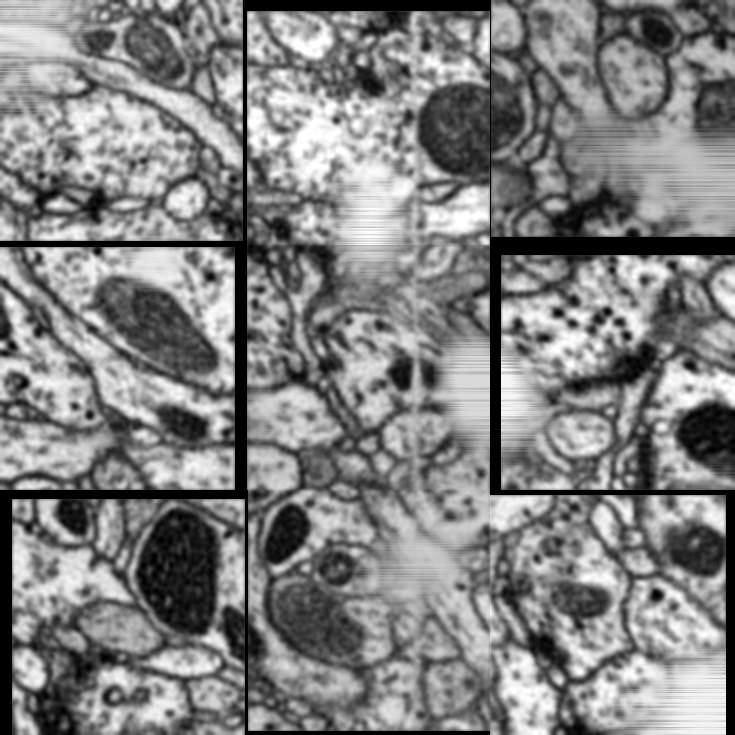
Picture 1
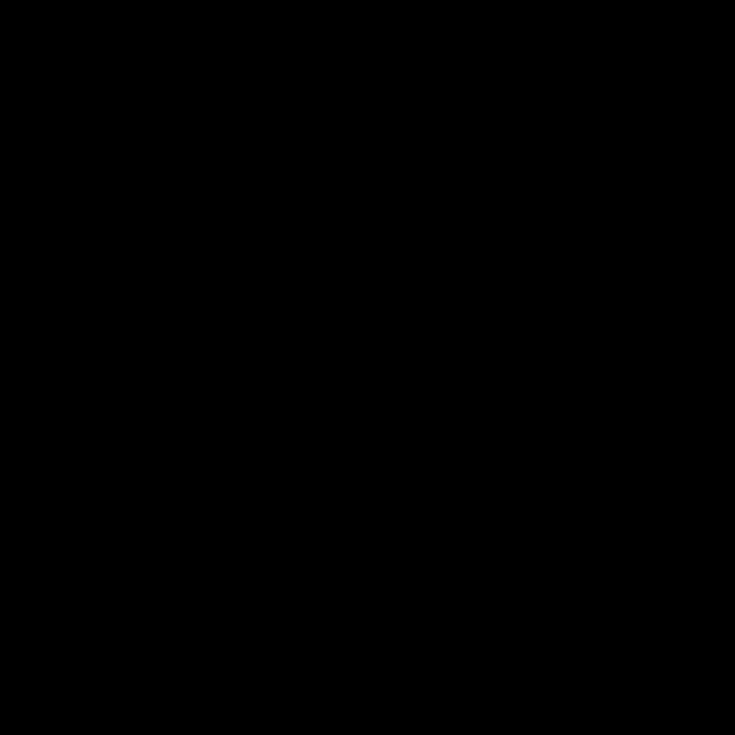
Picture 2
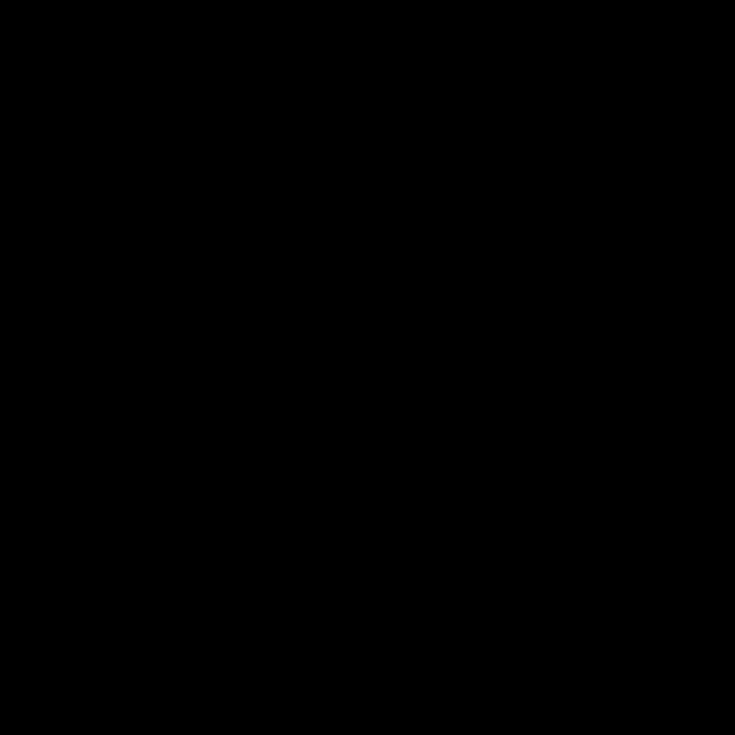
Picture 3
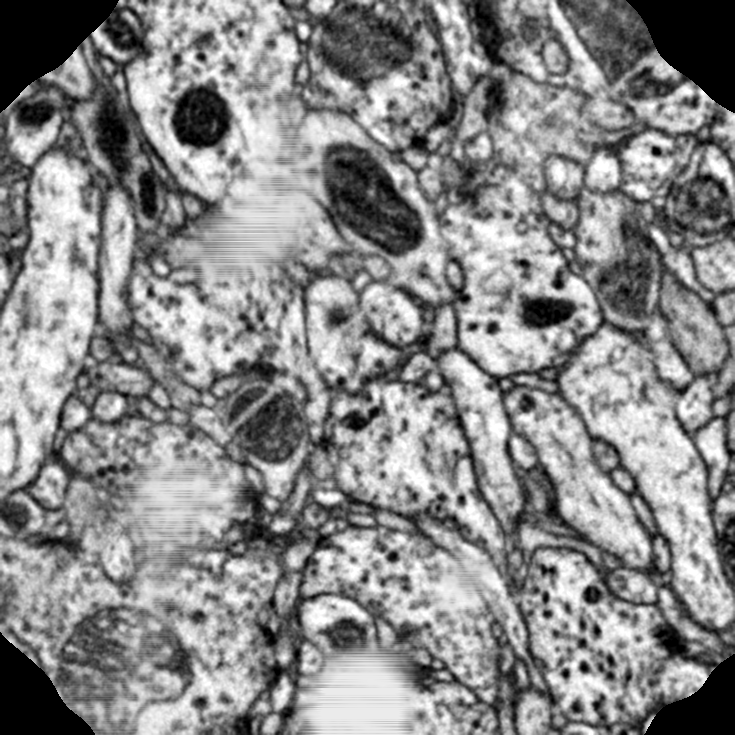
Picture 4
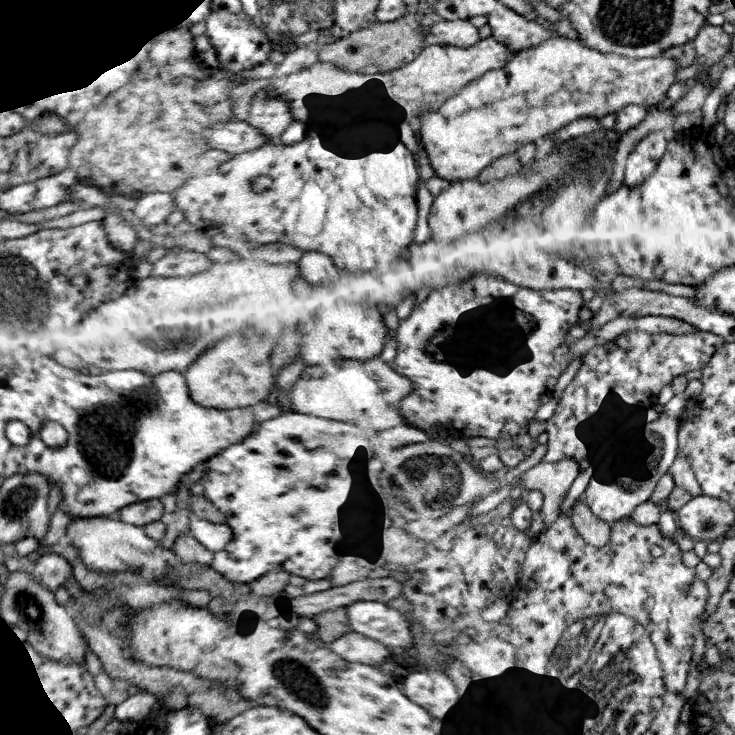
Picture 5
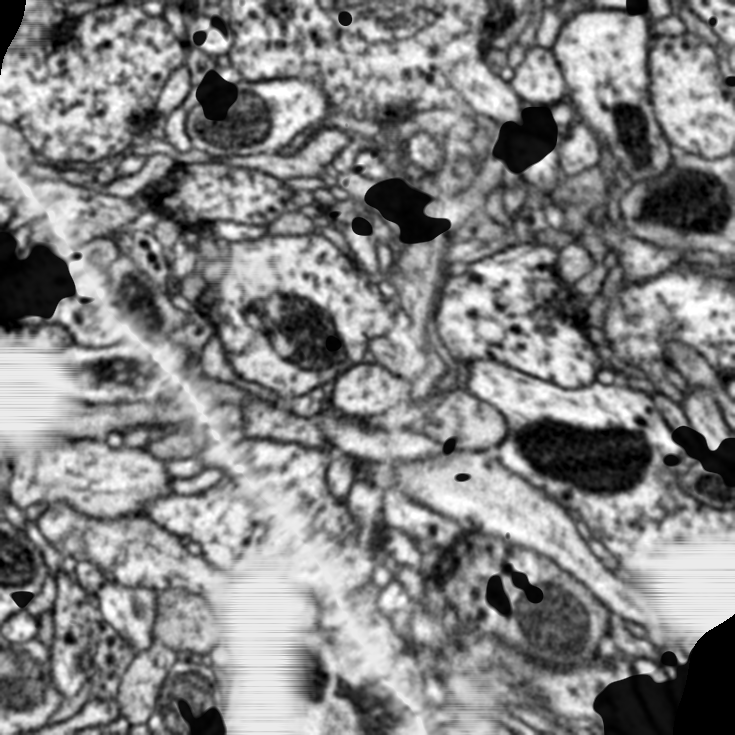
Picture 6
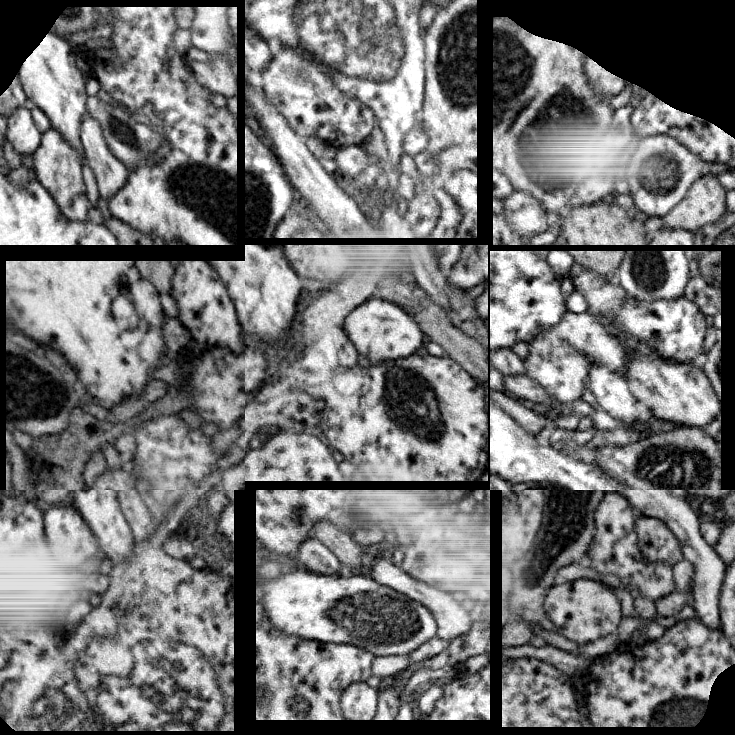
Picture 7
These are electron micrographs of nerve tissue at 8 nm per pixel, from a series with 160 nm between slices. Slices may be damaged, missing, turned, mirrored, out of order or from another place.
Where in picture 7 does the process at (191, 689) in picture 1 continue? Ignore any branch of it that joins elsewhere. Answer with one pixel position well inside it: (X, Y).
(705, 201)

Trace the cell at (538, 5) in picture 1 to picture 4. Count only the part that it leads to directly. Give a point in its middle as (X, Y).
(42, 331)

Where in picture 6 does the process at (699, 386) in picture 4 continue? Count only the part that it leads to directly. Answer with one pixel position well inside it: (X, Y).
(132, 613)

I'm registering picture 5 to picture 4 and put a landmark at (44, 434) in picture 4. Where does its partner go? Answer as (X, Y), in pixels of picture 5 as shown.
(373, 680)

